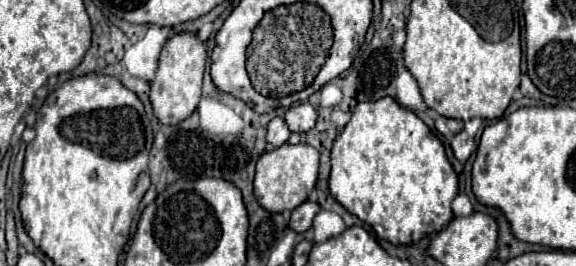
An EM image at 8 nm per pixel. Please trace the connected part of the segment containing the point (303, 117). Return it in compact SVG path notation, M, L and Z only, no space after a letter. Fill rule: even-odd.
M306 101L306 103L300 103L300 105L292 105L288 111L286 111L286 123L292 131L298 131L298 133L306 133L310 131L314 125L316 125L316 109Z

